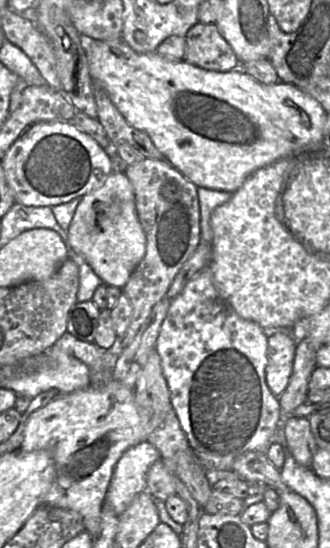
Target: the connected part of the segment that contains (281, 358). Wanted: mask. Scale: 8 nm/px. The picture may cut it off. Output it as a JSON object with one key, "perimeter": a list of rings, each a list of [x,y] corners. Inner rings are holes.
{"perimeter":[[[289,331],[269,332],[265,380],[274,396],[286,389],[293,367],[296,339]]]}

